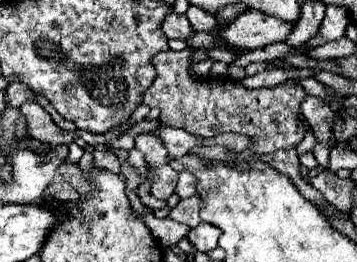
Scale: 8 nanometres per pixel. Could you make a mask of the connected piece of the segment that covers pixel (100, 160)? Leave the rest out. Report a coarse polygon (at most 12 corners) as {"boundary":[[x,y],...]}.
{"boundary":[[95,149],[95,167],[109,169],[117,175],[119,159],[117,155]]}

